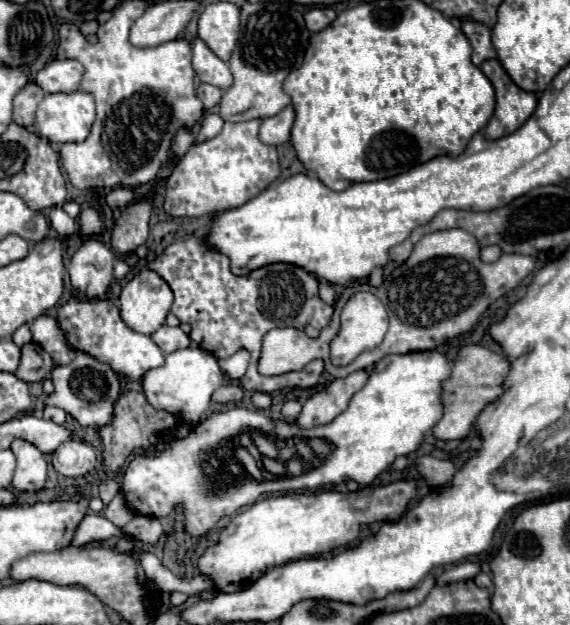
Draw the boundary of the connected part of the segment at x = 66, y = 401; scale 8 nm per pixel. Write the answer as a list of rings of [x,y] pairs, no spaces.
[[[78,351],[70,365],[56,367],[52,371],[52,381],[54,381],[54,391],[44,399],[44,405],[64,409],[84,427],[100,427],[112,421],[112,405],[118,401],[122,387],[118,375],[108,365],[96,361],[88,353]]]

